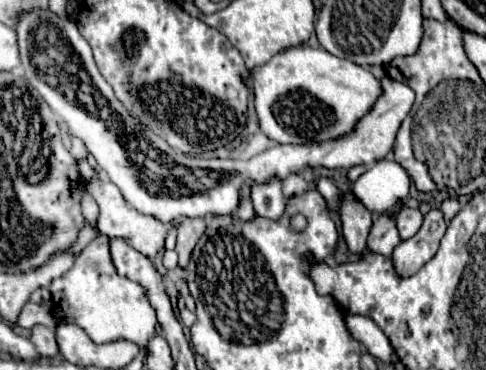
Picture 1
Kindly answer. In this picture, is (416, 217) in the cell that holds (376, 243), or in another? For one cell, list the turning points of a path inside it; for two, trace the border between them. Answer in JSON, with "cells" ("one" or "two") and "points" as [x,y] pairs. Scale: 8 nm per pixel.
{"cells":"two","points":[[403,240],[400,237],[400,234],[398,233],[398,228],[396,227],[396,217],[397,214],[400,213],[400,211],[404,207],[410,207]]}

